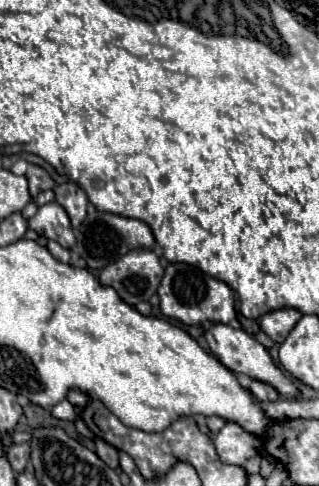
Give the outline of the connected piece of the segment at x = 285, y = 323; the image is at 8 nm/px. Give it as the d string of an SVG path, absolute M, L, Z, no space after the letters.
M278 309L278 311L266 313L260 319L260 327L274 343L282 343L300 317L302 317L302 313L296 309Z

